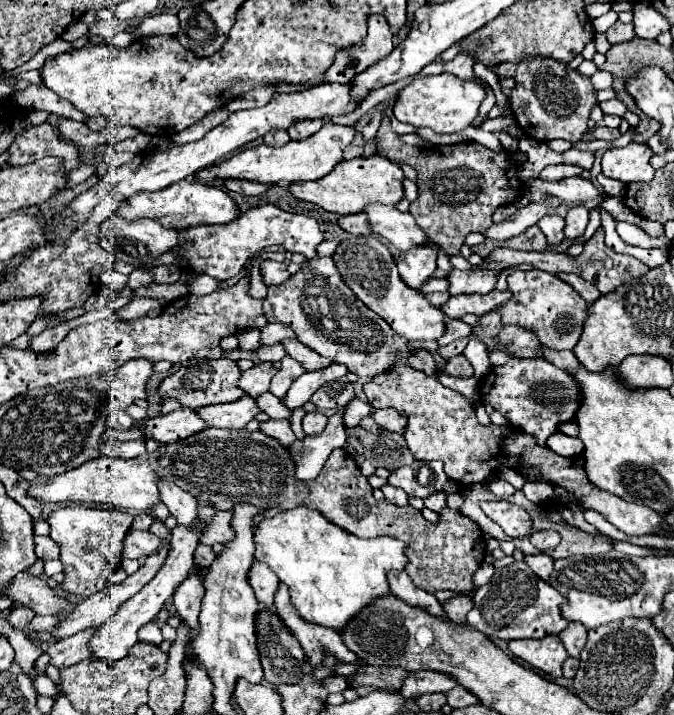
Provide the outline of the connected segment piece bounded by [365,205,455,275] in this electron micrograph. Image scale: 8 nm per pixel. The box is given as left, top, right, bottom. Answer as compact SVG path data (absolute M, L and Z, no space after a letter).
M371 205L365 211L373 231L381 237L385 237L391 245L395 245L399 251L411 251L421 245L429 245L431 249L437 251L437 269L449 275L455 267L449 261L449 253L435 243L409 213L401 213L397 207L387 207L387 205Z

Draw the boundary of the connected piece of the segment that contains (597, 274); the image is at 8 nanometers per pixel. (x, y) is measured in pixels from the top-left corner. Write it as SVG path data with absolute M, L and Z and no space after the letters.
M595 233L587 243L585 243L585 249L581 255L577 257L571 257L567 253L555 253L555 251L543 251L543 253L535 253L535 251L515 251L515 249L507 249L507 247L499 247L495 249L491 255L489 255L491 263L487 265L487 269L503 269L503 267L509 267L509 265L521 265L521 263L527 263L527 265L533 265L537 269L547 269L547 271L555 271L555 273L561 273L561 271L569 271L569 273L575 273L575 275L581 275L583 279L587 279L589 283L593 283L601 293L611 293L615 291L619 285L631 281L631 279L639 279L643 277L649 267L637 259L631 259L629 255L619 255L615 253L613 249L609 249L605 245L605 233Z

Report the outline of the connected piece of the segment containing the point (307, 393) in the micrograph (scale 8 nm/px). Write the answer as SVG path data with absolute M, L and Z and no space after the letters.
M333 363L333 365L325 367L325 369L319 369L319 371L307 371L307 373L303 373L299 379L293 381L293 385L291 385L291 389L287 391L283 403L285 403L291 411L297 409L297 407L303 407L303 405L311 399L311 395L313 395L323 383L327 383L327 381L331 381L331 379L339 379L339 377L343 377L343 375L347 375L347 367L337 365L337 363Z

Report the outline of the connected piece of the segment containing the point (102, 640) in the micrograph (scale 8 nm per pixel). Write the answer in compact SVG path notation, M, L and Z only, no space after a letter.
M179 525L171 531L169 553L167 553L167 559L165 559L163 567L159 569L159 573L135 597L131 597L127 603L123 603L123 607L109 621L105 621L103 627L91 639L93 659L119 661L129 653L129 649L139 641L137 639L139 627L149 623L151 619L155 619L155 615L161 611L163 603L175 593L175 589L183 583L183 579L189 577L191 561L193 561L193 553L195 553L197 543L199 543L199 531L187 531L187 527L179 527Z

